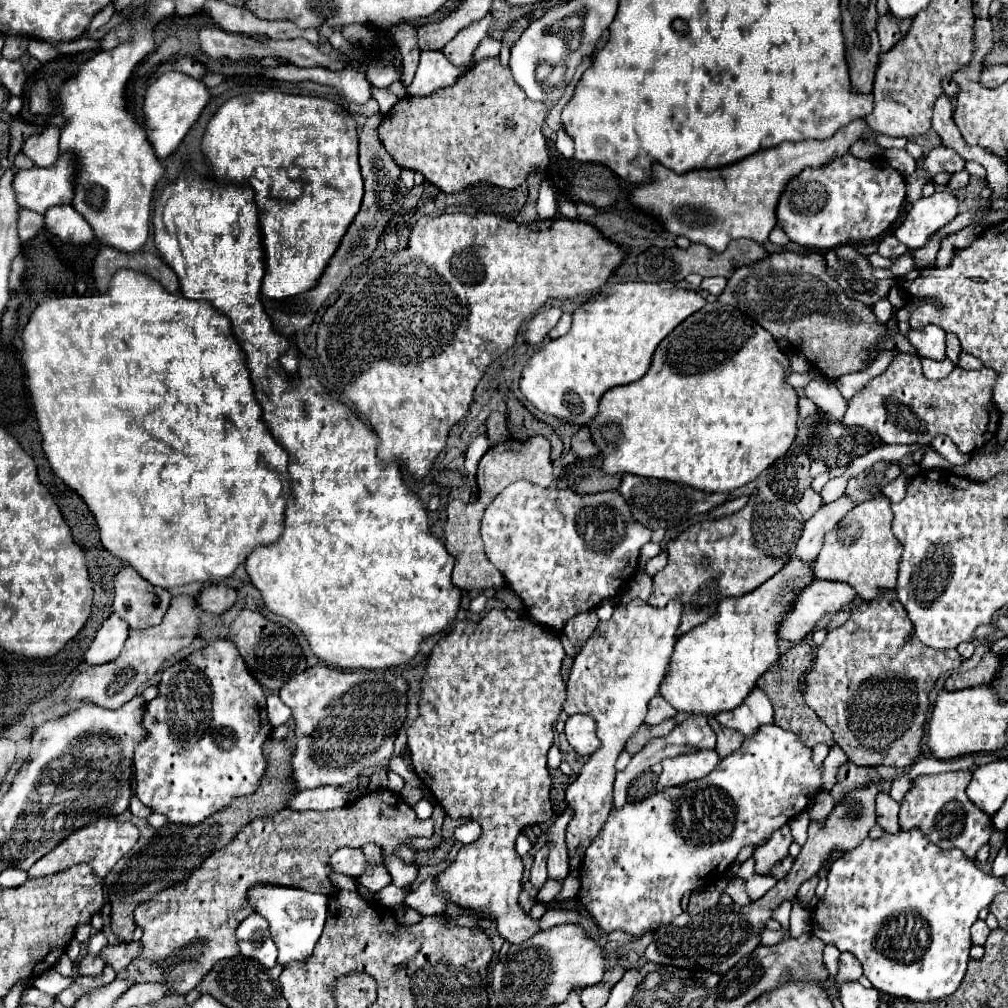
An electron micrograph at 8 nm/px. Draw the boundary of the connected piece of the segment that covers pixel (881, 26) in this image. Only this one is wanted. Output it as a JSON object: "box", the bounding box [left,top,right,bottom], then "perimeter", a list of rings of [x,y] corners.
{"box":[878,12,910,52],"perimeter":[[[890,12],[878,18],[878,36],[880,36],[880,46],[882,52],[888,52],[910,28],[910,20],[900,20],[894,18]]]}

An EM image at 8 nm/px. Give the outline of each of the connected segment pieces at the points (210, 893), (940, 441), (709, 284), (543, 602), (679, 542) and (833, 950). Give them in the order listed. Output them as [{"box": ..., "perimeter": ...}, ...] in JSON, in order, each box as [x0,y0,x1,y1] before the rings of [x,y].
[{"box":[118,790,434,994],"perimeter":[[[376,790],[360,796],[356,802],[318,812],[318,810],[280,810],[274,816],[268,818],[254,818],[248,826],[244,826],[238,836],[218,850],[216,854],[208,856],[200,868],[196,868],[182,884],[176,884],[172,888],[162,890],[152,900],[146,900],[134,908],[136,924],[144,930],[142,936],[142,954],[126,966],[126,970],[118,972],[118,978],[130,978],[132,982],[166,982],[170,984],[172,994],[186,994],[190,992],[206,974],[208,970],[222,958],[232,958],[234,954],[240,954],[238,942],[236,942],[236,928],[238,924],[254,912],[254,906],[248,902],[248,892],[256,884],[272,884],[272,886],[290,886],[300,888],[308,892],[322,892],[328,894],[334,890],[334,884],[330,882],[330,856],[344,846],[360,848],[366,842],[374,842],[382,848],[384,856],[396,854],[406,864],[414,864],[416,848],[410,844],[412,838],[426,836],[430,838],[434,832],[432,820],[420,820],[416,818],[414,810],[402,800],[400,794],[394,794],[390,790]]]},{"box":[932,436,970,464],"perimeter":[[[936,436],[934,440],[932,440],[932,448],[938,452],[938,454],[942,454],[950,464],[966,464],[966,462],[970,462],[970,454],[966,456],[966,454],[960,454],[958,452],[958,448],[954,446],[954,442],[950,440],[950,438],[946,438],[946,436]]]},{"box":[700,276,726,296],"perimeter":[[[714,276],[714,278],[704,278],[702,280],[702,284],[700,284],[700,288],[704,288],[704,290],[708,290],[710,294],[714,294],[714,296],[720,296],[722,294],[722,290],[726,288],[726,278],[722,278],[722,276]]]},{"box":[482,480,652,634],"perimeter":[[[520,480],[520,482],[512,482],[510,486],[506,486],[496,498],[494,502],[486,508],[484,512],[484,518],[482,518],[482,542],[484,542],[484,552],[488,556],[488,560],[502,572],[504,580],[506,580],[506,586],[516,594],[520,596],[520,600],[524,602],[530,618],[534,622],[538,622],[542,628],[546,630],[554,630],[556,634],[562,634],[564,632],[564,626],[570,618],[574,618],[574,614],[580,614],[580,612],[586,612],[586,610],[594,610],[600,602],[604,600],[610,600],[618,594],[618,590],[622,588],[622,584],[636,572],[638,568],[638,554],[640,554],[640,548],[650,542],[650,536],[652,536],[652,530],[642,526],[640,522],[636,522],[630,514],[630,508],[626,506],[626,500],[620,496],[620,492],[598,492],[598,494],[578,494],[578,492],[572,492],[572,490],[558,490],[558,488],[542,488],[538,484],[530,484],[526,480]]]},{"box":[648,482,804,636],"perimeter":[[[760,482],[758,488],[750,494],[750,500],[742,510],[720,520],[697,523],[668,542],[666,546],[670,554],[668,564],[662,572],[654,576],[654,588],[652,588],[652,596],[648,598],[648,604],[662,608],[672,600],[680,600],[684,606],[684,612],[682,612],[682,622],[678,626],[678,636],[686,634],[688,630],[692,630],[694,626],[710,618],[720,600],[730,598],[730,596],[744,596],[746,592],[756,590],[768,578],[772,578],[786,564],[786,560],[794,554],[794,546],[800,538],[802,526],[804,526],[804,520],[796,504],[776,498],[772,490],[768,488],[768,484]]]},{"box":[824,944,840,980],"perimeter":[[[828,944],[824,948],[824,964],[826,964],[826,970],[828,970],[828,978],[830,980],[834,980],[836,974],[838,974],[838,956],[840,956],[840,952],[838,952],[836,946]]]}]

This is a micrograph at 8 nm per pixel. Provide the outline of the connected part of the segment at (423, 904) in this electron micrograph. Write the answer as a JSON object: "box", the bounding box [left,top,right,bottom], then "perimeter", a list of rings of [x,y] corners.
{"box":[404,878,446,916],"perimeter":[[[428,878],[426,882],[422,882],[418,888],[414,888],[404,904],[418,910],[422,916],[436,916],[436,914],[442,914],[444,908],[446,908],[446,902],[442,896],[438,896],[434,892],[434,878]]]}

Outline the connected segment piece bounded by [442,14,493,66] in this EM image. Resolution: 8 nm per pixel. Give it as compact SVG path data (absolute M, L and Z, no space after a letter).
M486 15L482 20L470 24L468 28L460 30L446 46L444 46L444 54L448 60L452 60L456 66L468 66L472 60L472 52L476 50L478 42L488 34L488 26L493 21L492 15Z

